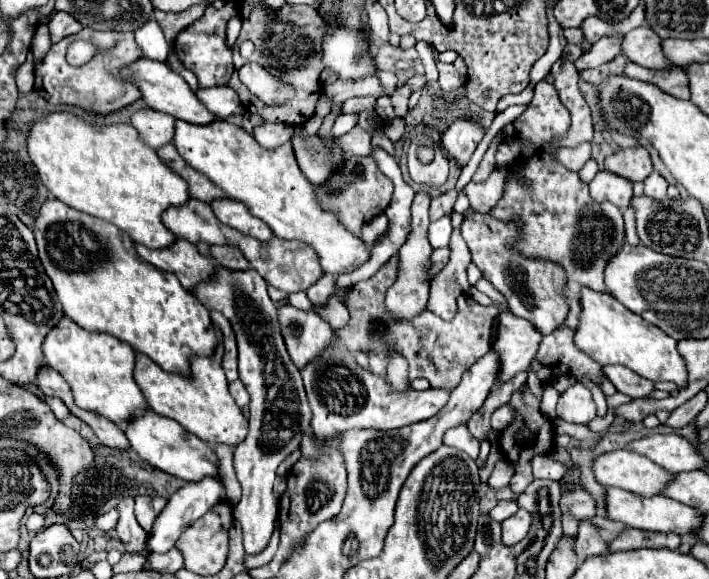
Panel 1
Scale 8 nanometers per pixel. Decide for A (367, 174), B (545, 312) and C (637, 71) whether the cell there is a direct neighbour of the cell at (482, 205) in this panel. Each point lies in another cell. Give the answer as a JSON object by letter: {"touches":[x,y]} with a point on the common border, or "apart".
{"A":"apart","B":{"touches":[482,212]},"C":"apart"}

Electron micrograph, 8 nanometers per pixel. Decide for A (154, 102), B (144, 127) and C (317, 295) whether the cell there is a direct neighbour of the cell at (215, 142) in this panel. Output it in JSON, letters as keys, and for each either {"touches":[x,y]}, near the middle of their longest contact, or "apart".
{"A":{"touches":[195,123]},"B":{"touches":[173,130]},"C":{"touches":[329,273]}}

